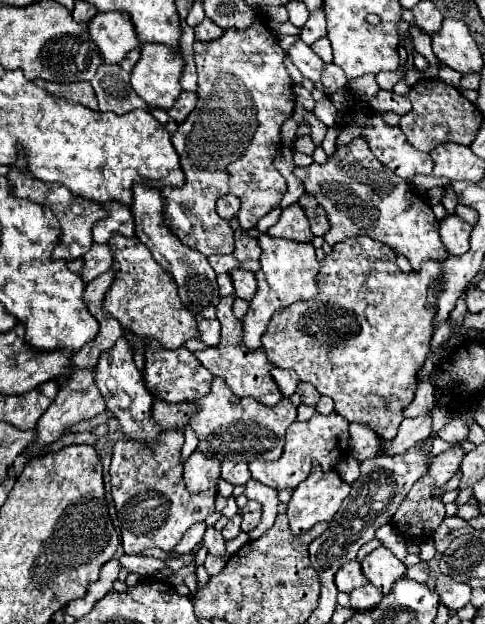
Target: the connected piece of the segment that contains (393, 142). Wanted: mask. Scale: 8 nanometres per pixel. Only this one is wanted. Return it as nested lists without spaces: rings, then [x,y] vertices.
[[[354,104],[351,107],[351,111],[353,111],[351,128],[343,128],[341,136],[337,138],[337,144],[349,144],[353,138],[363,136],[363,138],[367,138],[369,148],[371,148],[371,152],[377,156],[377,160],[379,160],[383,166],[387,166],[389,170],[393,170],[399,178],[409,180],[409,178],[415,176],[415,174],[431,174],[431,168],[433,168],[431,156],[425,154],[425,152],[421,152],[421,150],[417,150],[417,148],[413,148],[413,146],[407,142],[407,138],[403,136],[403,132],[401,132],[399,126],[389,126],[389,124],[385,124],[385,122],[381,120],[381,114],[377,114],[370,106],[358,107],[357,104]]]

